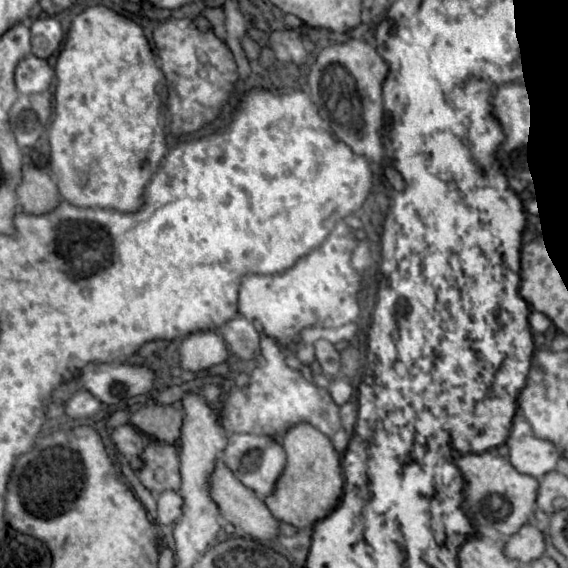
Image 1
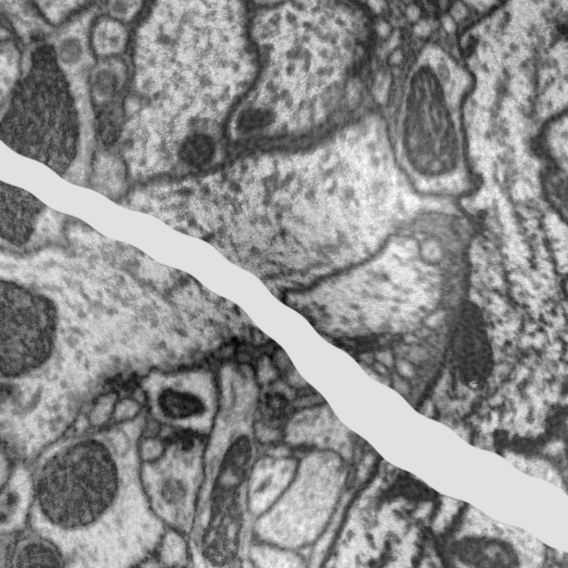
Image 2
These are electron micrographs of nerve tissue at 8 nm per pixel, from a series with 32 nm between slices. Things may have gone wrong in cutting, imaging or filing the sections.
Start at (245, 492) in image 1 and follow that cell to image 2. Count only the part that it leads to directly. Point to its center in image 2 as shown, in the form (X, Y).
(279, 567)

